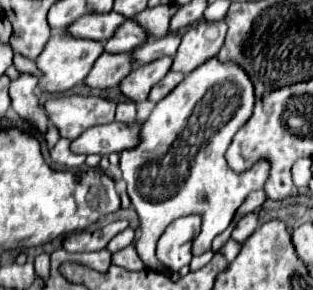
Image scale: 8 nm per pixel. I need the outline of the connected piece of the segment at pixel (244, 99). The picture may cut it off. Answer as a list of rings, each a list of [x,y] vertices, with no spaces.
[[[212,58],[212,62],[206,62],[204,66],[200,66],[200,70],[188,74],[166,98],[162,98],[156,104],[148,120],[140,126],[138,144],[120,154],[120,170],[128,184],[128,196],[140,218],[140,236],[136,242],[136,250],[148,270],[164,272],[164,266],[156,262],[154,252],[162,230],[172,220],[190,214],[198,214],[202,218],[200,236],[196,236],[192,244],[193,256],[201,255],[202,252],[208,252],[212,240],[228,228],[236,208],[246,200],[246,196],[252,190],[262,190],[268,178],[268,162],[260,160],[250,170],[238,174],[228,166],[224,156],[234,134],[250,118],[252,102],[254,102],[254,88],[248,74],[244,74],[244,70],[240,70],[238,66],[224,66],[218,58]]]

